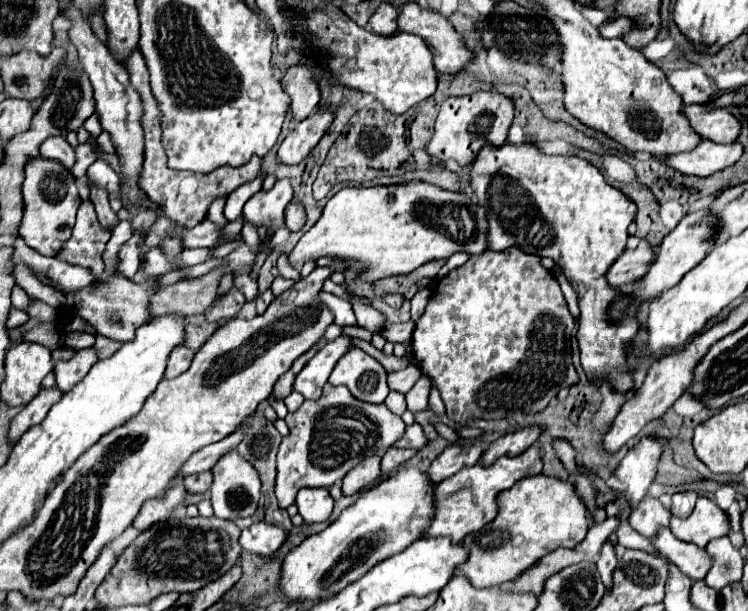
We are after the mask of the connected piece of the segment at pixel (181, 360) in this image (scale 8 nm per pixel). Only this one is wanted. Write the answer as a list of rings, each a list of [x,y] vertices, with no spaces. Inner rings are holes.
[[[178,345],[172,353],[170,353],[170,359],[168,359],[168,367],[166,367],[166,373],[164,377],[172,379],[180,373],[184,373],[188,367],[190,367],[190,361],[194,357],[194,351],[186,345]]]

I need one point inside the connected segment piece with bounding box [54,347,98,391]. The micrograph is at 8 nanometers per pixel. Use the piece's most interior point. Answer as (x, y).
(68, 373)

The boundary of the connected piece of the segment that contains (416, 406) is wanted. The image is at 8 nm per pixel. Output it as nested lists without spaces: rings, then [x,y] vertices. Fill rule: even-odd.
[[[420,377],[414,387],[408,391],[406,395],[406,403],[410,411],[424,411],[428,407],[428,393],[430,393],[430,379],[428,377]]]

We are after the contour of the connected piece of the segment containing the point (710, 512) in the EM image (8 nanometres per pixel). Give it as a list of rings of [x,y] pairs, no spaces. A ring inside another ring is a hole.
[[[698,497],[690,517],[680,519],[672,515],[668,527],[676,539],[694,543],[702,549],[708,545],[708,541],[728,535],[730,531],[726,513],[712,499],[706,499],[706,497]]]

